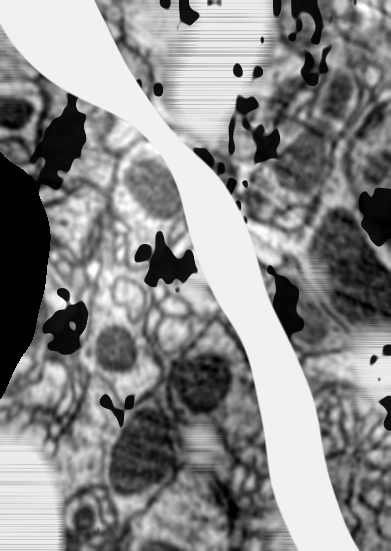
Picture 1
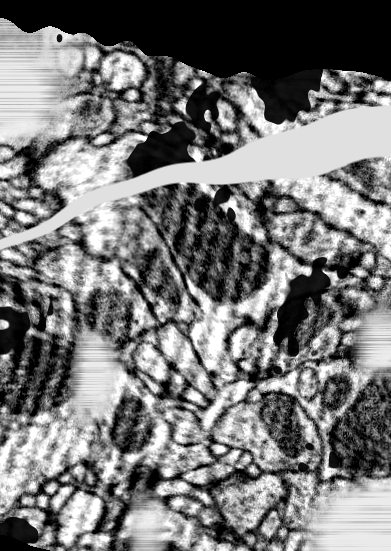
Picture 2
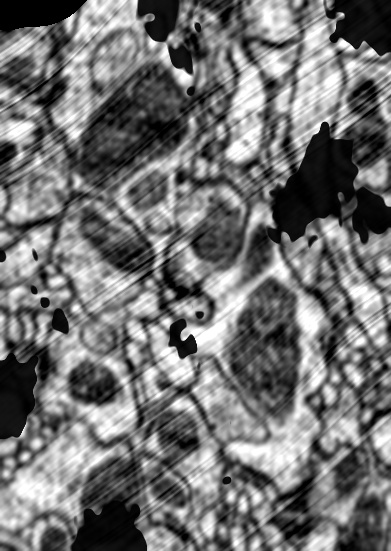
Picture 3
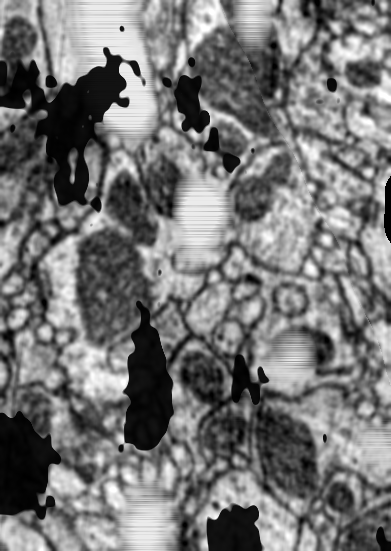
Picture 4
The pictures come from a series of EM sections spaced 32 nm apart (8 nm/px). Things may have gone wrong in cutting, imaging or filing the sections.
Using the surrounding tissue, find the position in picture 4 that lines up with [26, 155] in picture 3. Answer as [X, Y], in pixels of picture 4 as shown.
[334, 72]

